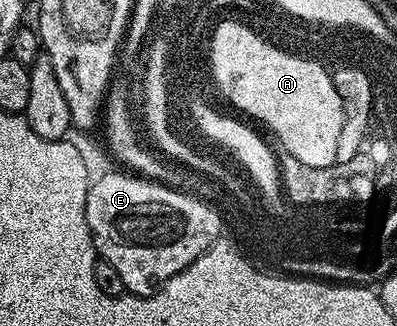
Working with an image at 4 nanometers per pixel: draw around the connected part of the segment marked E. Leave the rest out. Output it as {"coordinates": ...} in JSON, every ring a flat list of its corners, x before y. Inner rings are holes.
{"coordinates":[[112,168,109,174,102,175,97,182,95,179,89,185,86,196,86,220,92,233,92,242,96,245,97,255,118,271,118,276,122,276,122,284,129,295,142,298,155,294,171,278,178,276,178,272,194,264,198,256,217,245,221,237,220,228,222,229,222,214,205,199,193,198,191,194,171,190,120,168]]}

